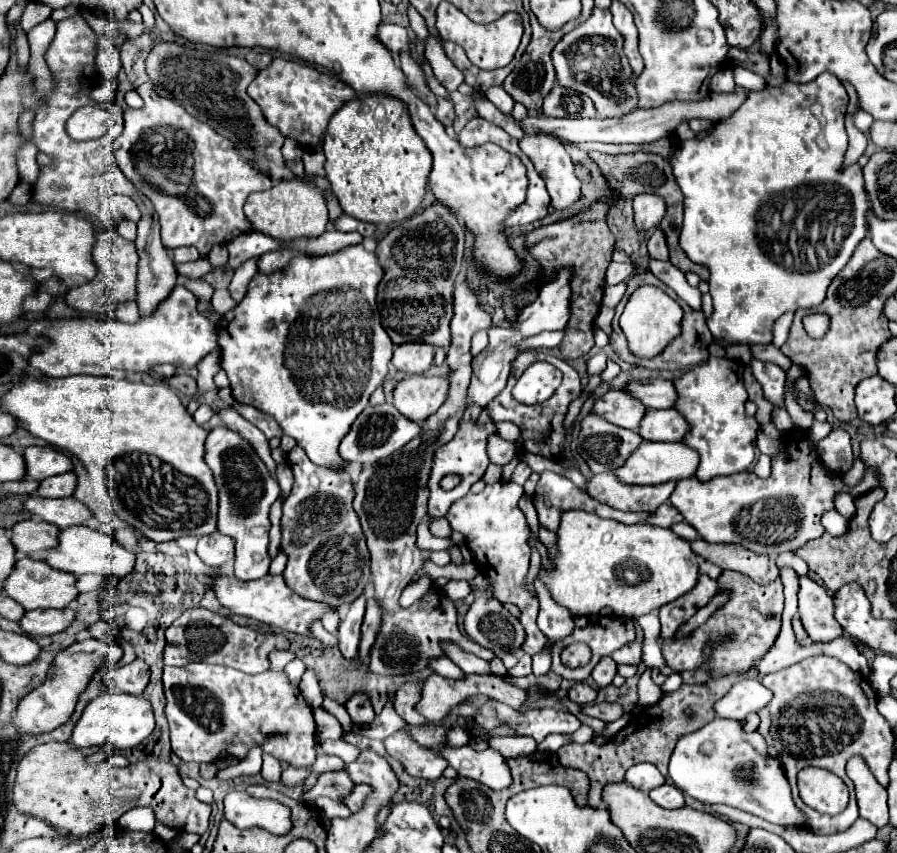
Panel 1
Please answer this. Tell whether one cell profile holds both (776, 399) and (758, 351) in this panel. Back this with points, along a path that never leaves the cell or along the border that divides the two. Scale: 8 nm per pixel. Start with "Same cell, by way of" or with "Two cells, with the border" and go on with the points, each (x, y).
Two cells, with the border (753, 358), (759, 359), (760, 361), (775, 363), (776, 365), (782, 367), (782, 369), (787, 370)

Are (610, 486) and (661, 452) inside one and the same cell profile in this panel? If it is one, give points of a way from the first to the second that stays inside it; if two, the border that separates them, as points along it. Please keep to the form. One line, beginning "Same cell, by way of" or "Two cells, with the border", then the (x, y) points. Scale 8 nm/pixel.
Two cells, with the border (613, 472), (615, 473), (615, 476), (618, 478), (618, 481), (624, 482), (626, 485), (650, 486), (664, 484), (666, 483), (666, 481), (677, 480)

